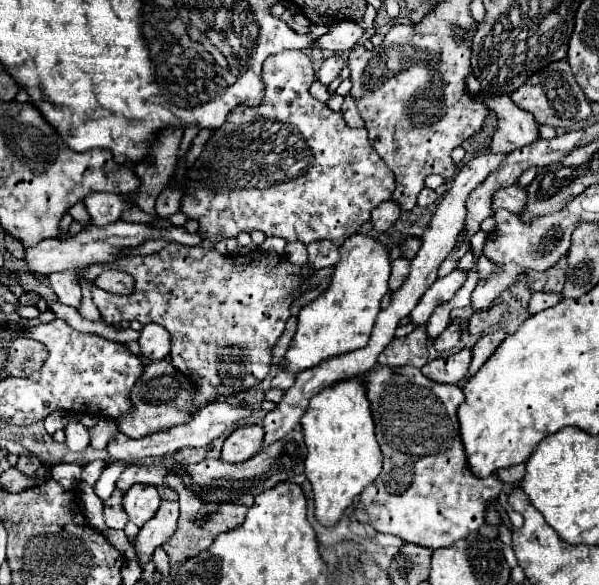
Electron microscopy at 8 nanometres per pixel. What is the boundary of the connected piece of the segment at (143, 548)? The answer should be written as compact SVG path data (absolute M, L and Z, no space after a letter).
M162 501L156 515L140 529L138 537L134 539L134 549L142 569L146 567L146 563L152 561L154 549L160 547L174 533L178 515L178 501Z

